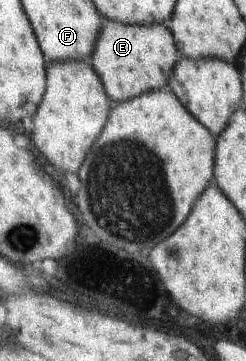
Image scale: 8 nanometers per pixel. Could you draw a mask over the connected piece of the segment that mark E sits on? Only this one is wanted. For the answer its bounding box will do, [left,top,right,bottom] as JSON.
[90,16,181,104]

